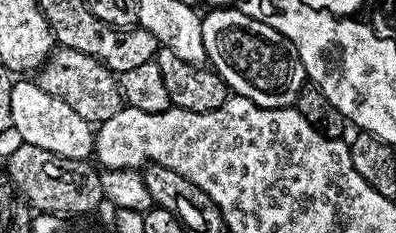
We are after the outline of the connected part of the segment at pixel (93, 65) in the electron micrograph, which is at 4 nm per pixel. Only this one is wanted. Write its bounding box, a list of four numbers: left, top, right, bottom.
[36,48,124,124]

